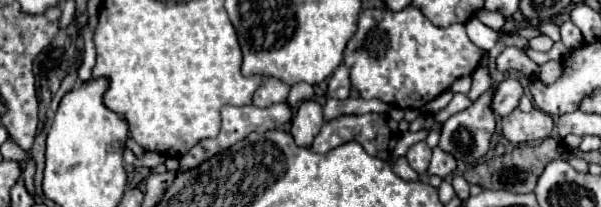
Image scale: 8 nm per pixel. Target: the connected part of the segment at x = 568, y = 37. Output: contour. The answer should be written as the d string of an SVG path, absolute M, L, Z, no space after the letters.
M567 20L561 24L561 40L569 50L573 50L573 48L579 48L583 44L583 34L571 20Z

